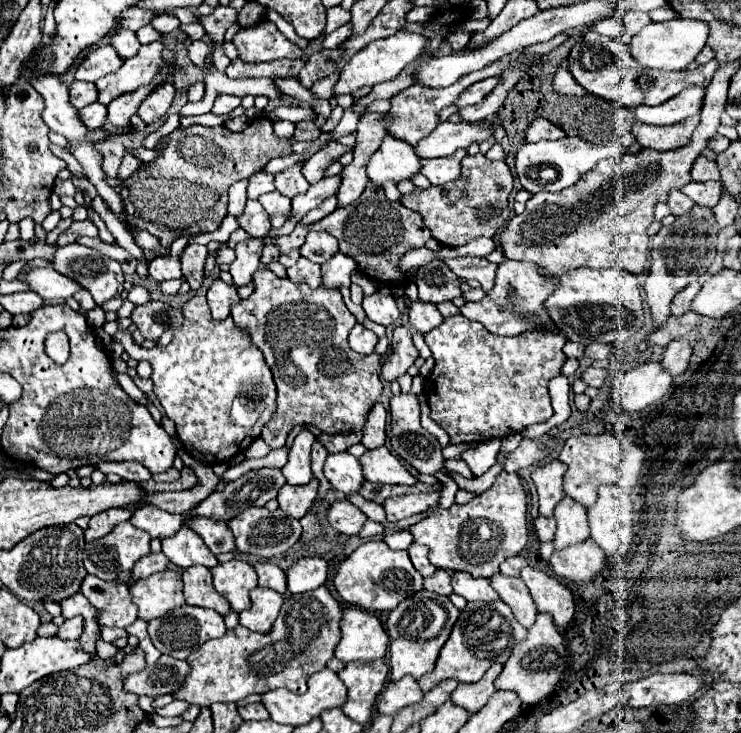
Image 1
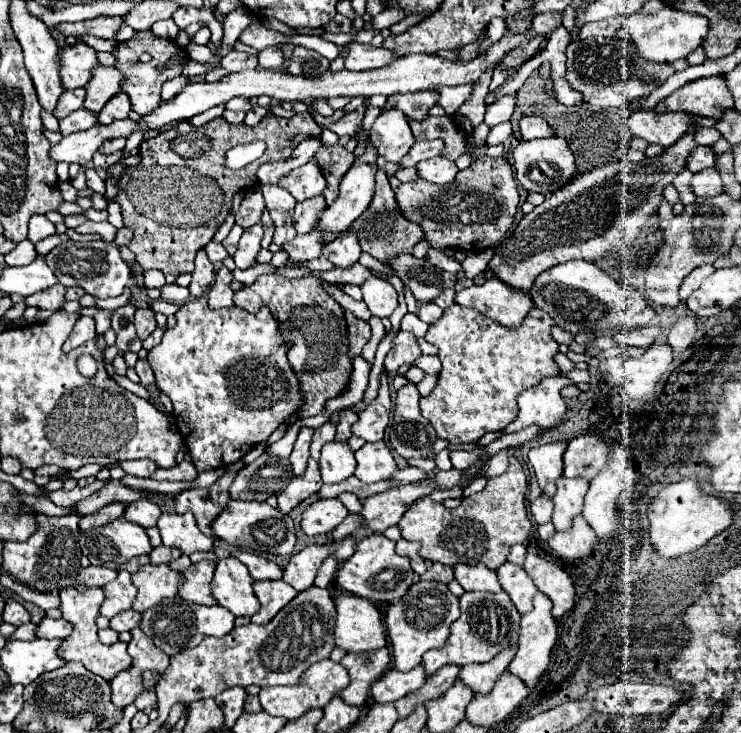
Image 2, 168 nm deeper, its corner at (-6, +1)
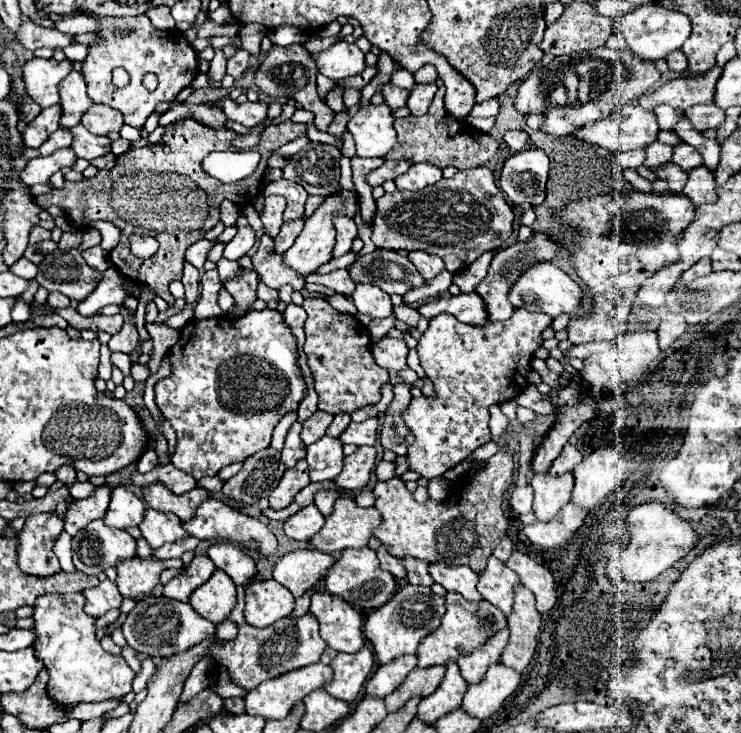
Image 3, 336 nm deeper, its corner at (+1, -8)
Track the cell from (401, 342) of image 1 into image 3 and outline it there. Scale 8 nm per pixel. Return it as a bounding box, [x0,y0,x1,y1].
[372,338,408,370]

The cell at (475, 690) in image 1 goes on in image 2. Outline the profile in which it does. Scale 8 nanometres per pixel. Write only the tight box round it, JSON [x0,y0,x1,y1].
[459,647,517,695]

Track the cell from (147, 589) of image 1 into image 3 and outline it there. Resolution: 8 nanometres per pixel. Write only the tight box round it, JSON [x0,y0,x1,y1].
[116,556,184,598]

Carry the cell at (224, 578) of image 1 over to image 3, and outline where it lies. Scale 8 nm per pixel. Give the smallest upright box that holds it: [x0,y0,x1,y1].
[188,570,236,624]

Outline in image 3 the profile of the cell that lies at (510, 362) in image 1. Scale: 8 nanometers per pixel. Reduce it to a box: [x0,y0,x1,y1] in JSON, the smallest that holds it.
[404,308,552,478]

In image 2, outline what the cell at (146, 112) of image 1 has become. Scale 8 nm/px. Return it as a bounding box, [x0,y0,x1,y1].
[115,31,181,115]

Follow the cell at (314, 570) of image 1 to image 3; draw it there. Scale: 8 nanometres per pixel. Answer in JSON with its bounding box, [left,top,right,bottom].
[274,550,334,598]

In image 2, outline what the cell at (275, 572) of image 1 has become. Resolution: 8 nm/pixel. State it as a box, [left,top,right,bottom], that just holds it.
[233,551,283,581]

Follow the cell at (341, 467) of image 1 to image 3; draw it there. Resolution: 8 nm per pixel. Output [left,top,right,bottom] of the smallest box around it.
[306,436,342,482]

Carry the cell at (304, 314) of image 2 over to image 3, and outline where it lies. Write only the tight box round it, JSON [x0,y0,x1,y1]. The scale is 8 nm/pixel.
[224,268,258,316]

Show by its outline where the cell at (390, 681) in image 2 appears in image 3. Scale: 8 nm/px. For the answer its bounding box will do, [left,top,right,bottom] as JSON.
[366,656,416,698]

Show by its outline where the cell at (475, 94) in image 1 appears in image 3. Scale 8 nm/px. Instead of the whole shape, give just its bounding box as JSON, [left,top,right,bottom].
[408,84,436,116]

